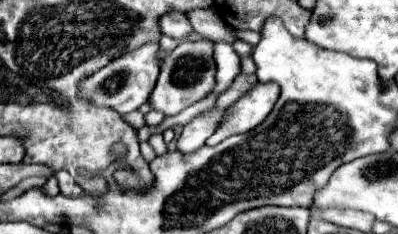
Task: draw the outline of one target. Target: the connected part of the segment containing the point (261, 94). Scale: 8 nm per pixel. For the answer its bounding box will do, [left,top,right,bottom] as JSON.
[206,82,278,146]

